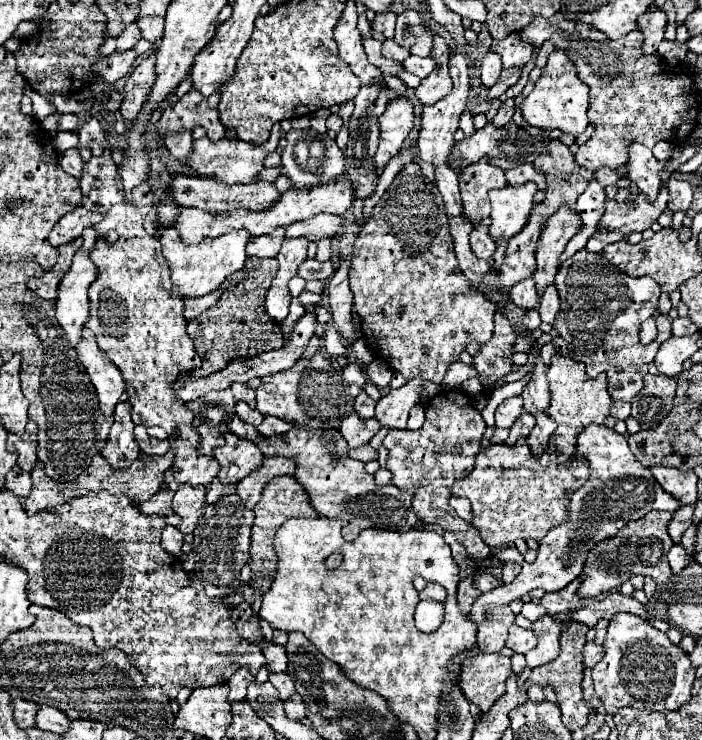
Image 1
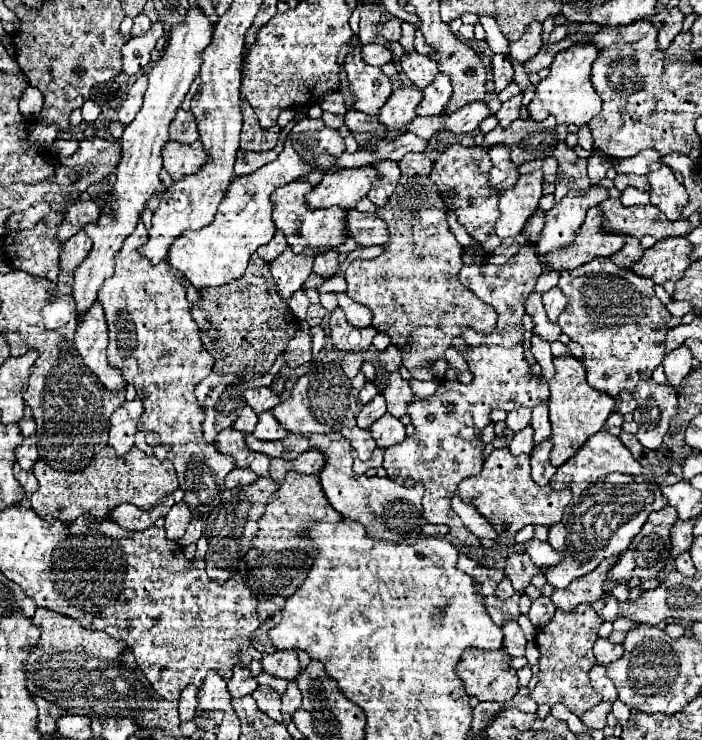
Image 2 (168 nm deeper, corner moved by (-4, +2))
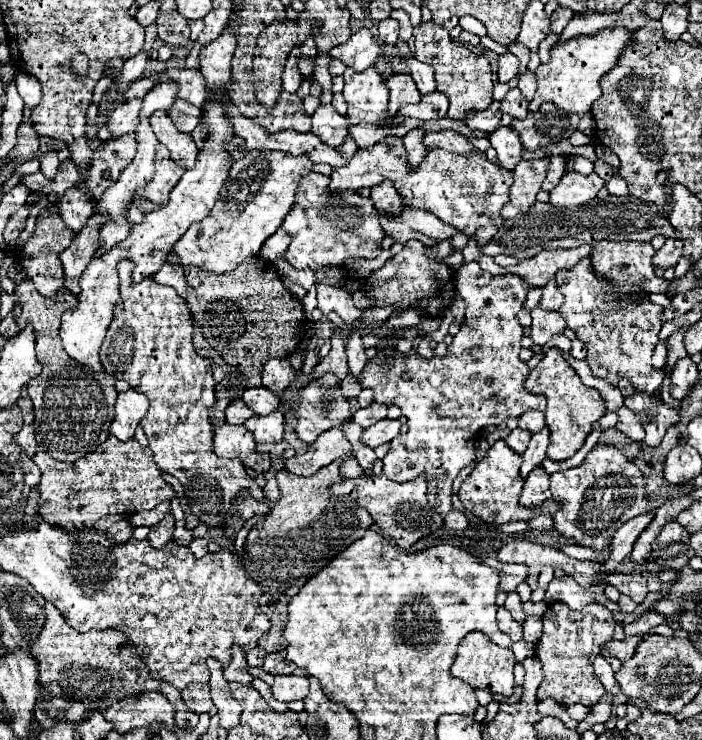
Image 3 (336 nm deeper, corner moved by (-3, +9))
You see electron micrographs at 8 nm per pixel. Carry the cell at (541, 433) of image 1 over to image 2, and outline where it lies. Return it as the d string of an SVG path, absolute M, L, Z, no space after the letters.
M543 442L543 446L533 448L531 452L531 468L533 468L533 480L537 486L547 486L549 480L555 474L555 466L549 462L549 452L551 452L551 442Z

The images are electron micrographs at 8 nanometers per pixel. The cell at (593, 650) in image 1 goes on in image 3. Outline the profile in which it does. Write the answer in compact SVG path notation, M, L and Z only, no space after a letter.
M626 637L624 641L610 639L608 643L604 643L604 645L602 645L602 651L608 651L608 653L610 653L610 657L616 657L616 659L624 661L624 659L628 659L628 657L632 657L632 655L634 655L636 645L638 645L638 641L640 641L640 639L642 639L642 637Z

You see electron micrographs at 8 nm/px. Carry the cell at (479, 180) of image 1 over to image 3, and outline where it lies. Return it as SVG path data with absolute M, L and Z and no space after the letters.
M498 127L494 133L488 135L492 147L498 153L498 165L502 165L504 169L514 169L516 163L522 159L522 143L518 133L514 133L510 127Z

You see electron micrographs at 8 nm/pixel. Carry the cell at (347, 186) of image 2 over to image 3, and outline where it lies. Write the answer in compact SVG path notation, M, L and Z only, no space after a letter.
M386 137L384 141L368 149L358 149L348 165L334 169L330 175L330 189L360 191L364 187L378 185L384 179L390 179L394 183L396 191L406 199L408 207L434 213L438 219L456 227L464 235L478 239L480 247L486 245L502 227L500 209L508 203L508 191L514 183L512 171L492 163L484 151L458 155L436 147L412 171L406 161L402 139Z

